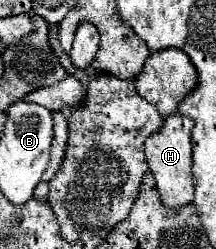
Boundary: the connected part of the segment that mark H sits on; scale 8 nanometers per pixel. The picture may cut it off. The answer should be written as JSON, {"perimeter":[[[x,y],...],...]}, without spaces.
{"perimeter":[[[170,115],[164,119],[164,125],[160,131],[152,133],[146,139],[146,159],[150,165],[150,171],[156,175],[156,187],[162,197],[162,203],[168,207],[182,207],[192,201],[194,187],[192,187],[192,143],[190,143],[190,131],[194,121],[184,115]]]}

